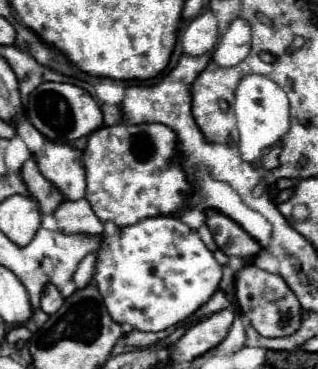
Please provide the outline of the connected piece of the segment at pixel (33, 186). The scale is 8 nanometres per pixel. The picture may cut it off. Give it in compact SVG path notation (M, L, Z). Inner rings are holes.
M33 157L23 163L21 177L29 189L29 195L39 203L41 213L53 213L59 207L59 203L63 201L61 191L41 175L37 161Z

